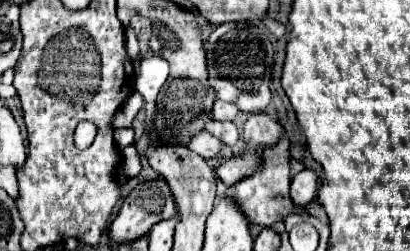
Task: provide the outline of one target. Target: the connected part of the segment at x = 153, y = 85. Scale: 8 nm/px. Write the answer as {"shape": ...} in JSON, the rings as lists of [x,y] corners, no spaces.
{"shape":[[[158,55],[144,57],[140,61],[134,87],[136,87],[136,91],[142,93],[142,97],[146,101],[156,101],[158,91],[164,85],[166,77],[168,77],[168,63],[162,57],[158,57]]]}

